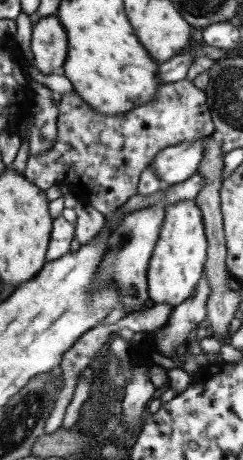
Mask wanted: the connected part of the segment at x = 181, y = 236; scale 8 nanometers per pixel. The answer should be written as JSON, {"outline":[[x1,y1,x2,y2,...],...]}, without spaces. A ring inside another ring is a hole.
{"outline":[[193,199,169,203,145,273,150,304,167,303,174,307,188,299,202,274,206,248,201,211]]}

